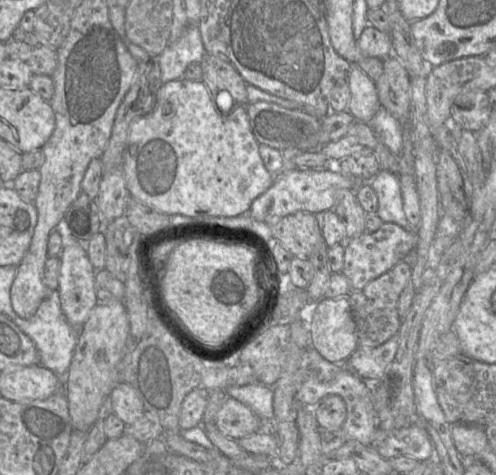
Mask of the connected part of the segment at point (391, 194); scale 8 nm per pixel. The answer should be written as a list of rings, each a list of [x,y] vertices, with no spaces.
[[[380,169],[380,171],[371,179],[370,182],[365,182],[365,183],[370,183],[370,186],[373,188],[373,190],[375,191],[377,195],[378,210],[376,214],[381,218],[383,223],[385,222],[395,223],[403,227],[406,231],[417,234],[417,229],[411,226],[406,219],[406,216],[403,210],[403,199],[402,199],[402,194],[401,194],[401,189],[400,189],[400,183],[399,183],[398,175],[396,173],[390,172],[385,169]]]

